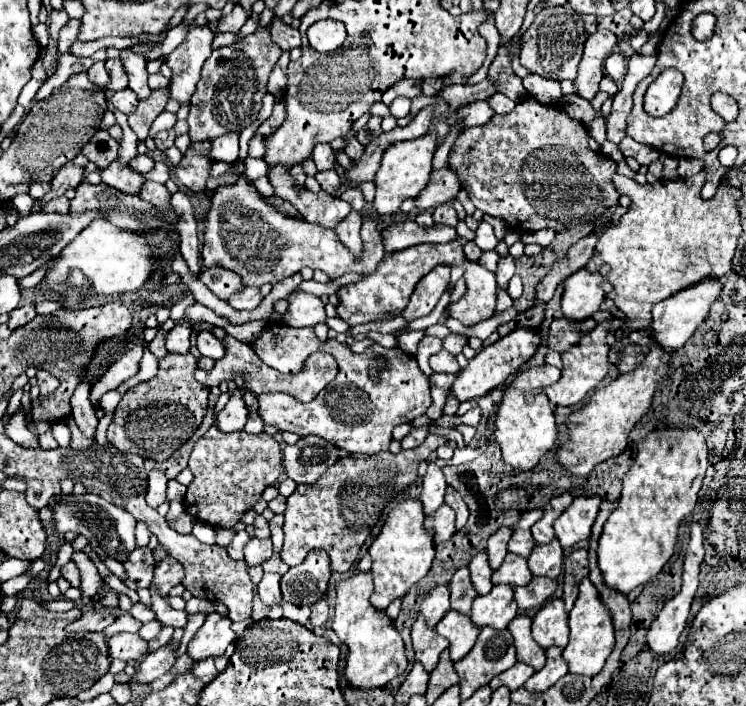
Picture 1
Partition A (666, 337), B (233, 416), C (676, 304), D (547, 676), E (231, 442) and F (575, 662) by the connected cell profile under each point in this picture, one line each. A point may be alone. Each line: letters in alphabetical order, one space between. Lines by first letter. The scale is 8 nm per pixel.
A C
B
D
E
F

